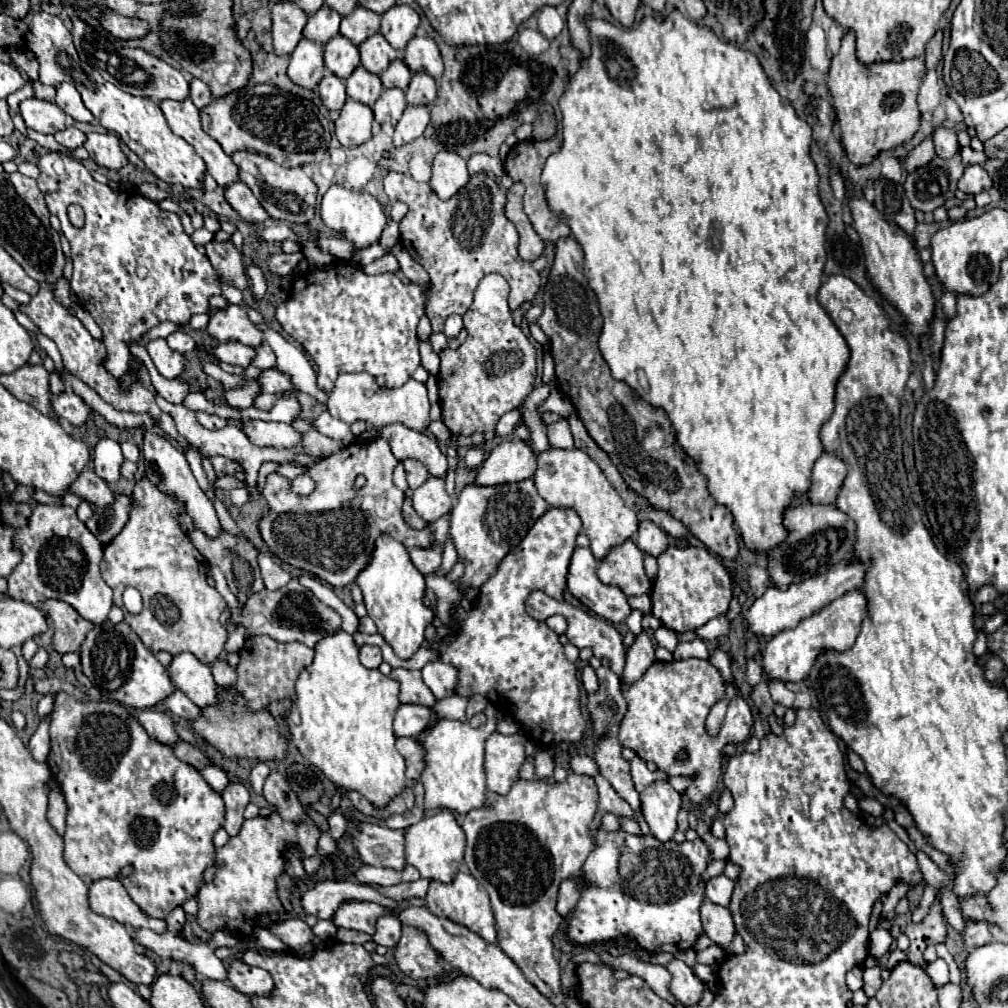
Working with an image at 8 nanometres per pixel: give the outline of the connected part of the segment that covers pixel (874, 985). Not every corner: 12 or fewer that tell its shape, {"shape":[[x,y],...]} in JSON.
{"shape":[[880,967],[864,971],[862,989],[874,997],[882,983]]}

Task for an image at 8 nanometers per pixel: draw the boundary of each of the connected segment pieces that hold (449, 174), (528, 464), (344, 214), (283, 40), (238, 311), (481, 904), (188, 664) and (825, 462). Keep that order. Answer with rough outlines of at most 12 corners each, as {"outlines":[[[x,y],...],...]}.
{"outlines":[[[440,151],[432,163],[430,185],[450,199],[470,179],[466,159]],[[522,439],[502,441],[478,471],[478,485],[524,481],[536,453]],[[332,185],[324,223],[364,249],[388,223],[366,191]],[[292,1],[272,7],[274,51],[290,55],[308,15]],[[230,305],[210,317],[206,331],[218,341],[258,347],[262,329],[246,309]],[[468,871],[430,881],[428,909],[498,939],[488,893]],[[192,653],[172,659],[168,673],[198,707],[216,705],[210,667]],[[824,453],[812,469],[806,499],[834,503],[846,463]]]}

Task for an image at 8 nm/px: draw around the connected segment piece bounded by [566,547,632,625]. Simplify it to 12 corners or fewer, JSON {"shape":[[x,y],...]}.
{"shape":[[578,547],[568,591],[598,617],[622,625],[626,595],[596,577],[590,549]]}

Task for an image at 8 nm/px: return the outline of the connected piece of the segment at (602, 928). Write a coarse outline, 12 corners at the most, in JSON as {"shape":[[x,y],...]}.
{"shape":[[606,833],[568,937],[690,949],[710,847]]}

